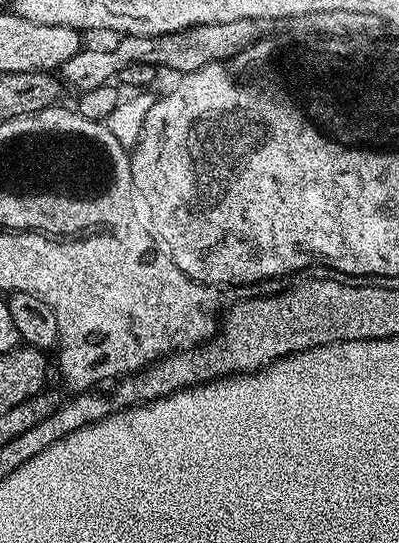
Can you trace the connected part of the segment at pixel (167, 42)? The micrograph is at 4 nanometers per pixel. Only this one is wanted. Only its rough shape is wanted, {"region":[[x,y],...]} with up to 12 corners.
{"region":[[259,22],[198,25],[163,37],[83,47],[60,70],[75,94],[129,65],[178,75],[226,61],[259,40]]}

